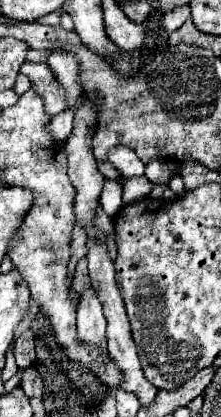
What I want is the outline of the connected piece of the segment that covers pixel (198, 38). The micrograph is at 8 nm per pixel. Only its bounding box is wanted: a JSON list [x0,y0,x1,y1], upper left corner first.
[171,18,205,44]

